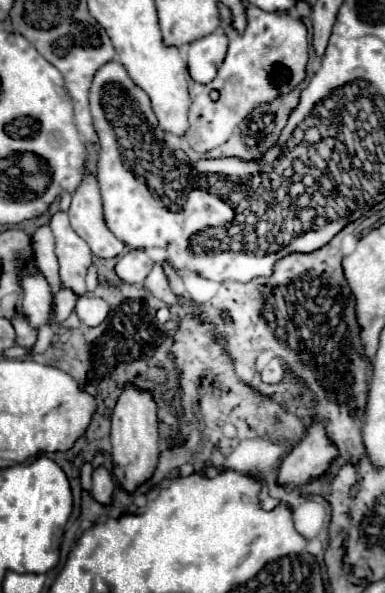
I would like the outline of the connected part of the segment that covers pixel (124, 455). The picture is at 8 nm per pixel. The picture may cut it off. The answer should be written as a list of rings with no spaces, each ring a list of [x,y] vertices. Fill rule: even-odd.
[[[126,383],[116,399],[112,411],[110,425],[110,441],[112,441],[112,461],[114,461],[114,477],[126,491],[134,491],[142,485],[154,471],[158,463],[158,407],[152,391],[140,389],[134,383]]]

